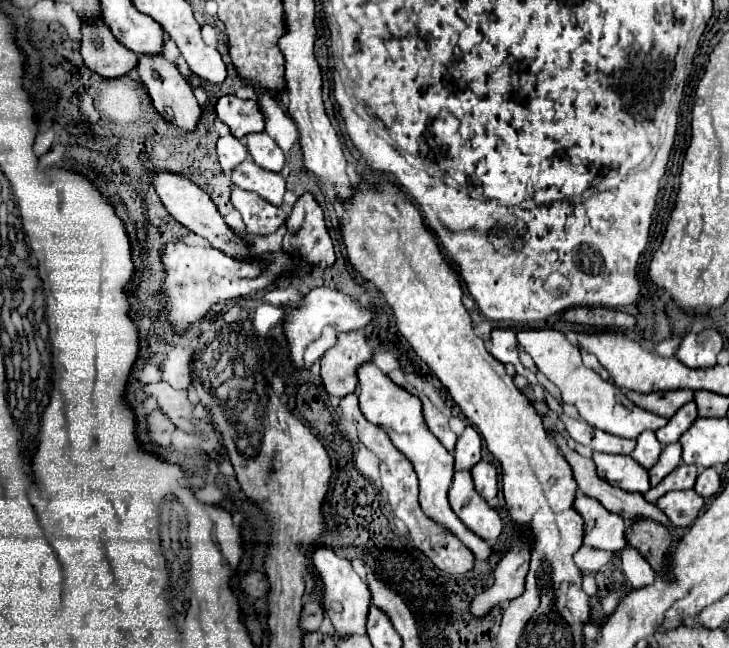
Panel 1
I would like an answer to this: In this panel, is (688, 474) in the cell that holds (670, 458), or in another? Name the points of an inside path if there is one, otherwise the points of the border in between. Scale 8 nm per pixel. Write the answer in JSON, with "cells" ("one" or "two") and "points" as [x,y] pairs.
{"cells":"two","points":[[651,487],[657,486],[664,478],[666,478],[666,476],[670,475],[670,472],[672,472],[672,470],[675,470],[682,462]]}

